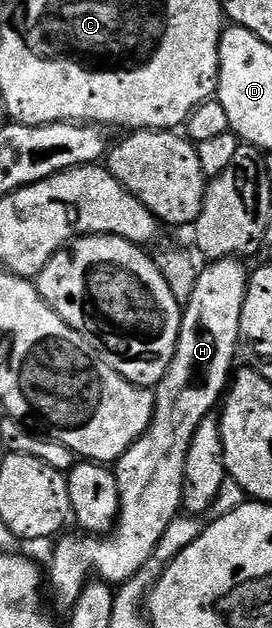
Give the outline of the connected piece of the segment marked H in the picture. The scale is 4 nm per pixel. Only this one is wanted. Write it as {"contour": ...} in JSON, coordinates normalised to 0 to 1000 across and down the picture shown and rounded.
{"contour":[[[882,411],[787,414],[732,428],[710,468],[699,470],[691,484],[669,490],[647,562],[625,576],[618,594],[566,619],[574,658],[559,661],[559,675],[419,739],[441,782],[441,818],[419,846],[393,857],[324,850],[305,855],[313,860],[276,860],[272,855],[239,852],[202,861],[210,866],[191,879],[191,893],[176,904],[169,898],[169,936],[173,941],[176,936],[191,941],[191,955],[213,967],[235,971],[272,967],[287,959],[287,946],[309,938],[309,932],[327,928],[324,909],[357,911],[368,916],[357,919],[401,933],[438,933],[493,920],[493,914],[507,914],[507,908],[522,908],[522,901],[537,901],[537,895],[566,882],[581,857],[610,850],[610,838],[625,838],[632,826],[665,820],[676,799],[676,744],[713,685],[728,685],[728,678],[798,654],[860,597],[853,578],[868,573],[868,553],[879,556],[890,548],[890,487],[904,481],[919,438],[915,428],[897,428],[897,420],[901,416]]]}

